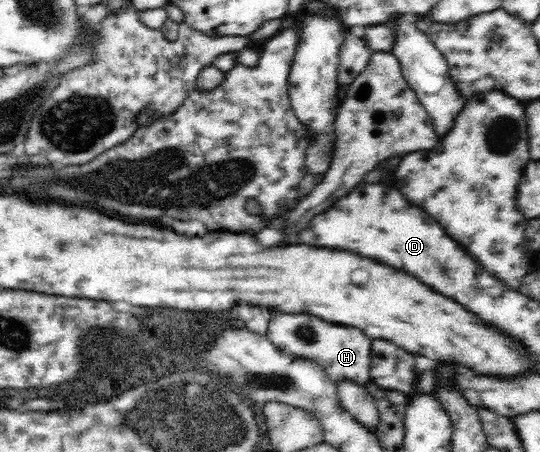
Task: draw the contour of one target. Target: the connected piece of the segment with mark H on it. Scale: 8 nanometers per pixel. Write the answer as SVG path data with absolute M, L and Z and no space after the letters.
M271 311L265 336L283 354L292 358L313 360L333 382L349 380L366 385L370 381L371 339L361 329L327 323L315 315L287 315L283 311Z

